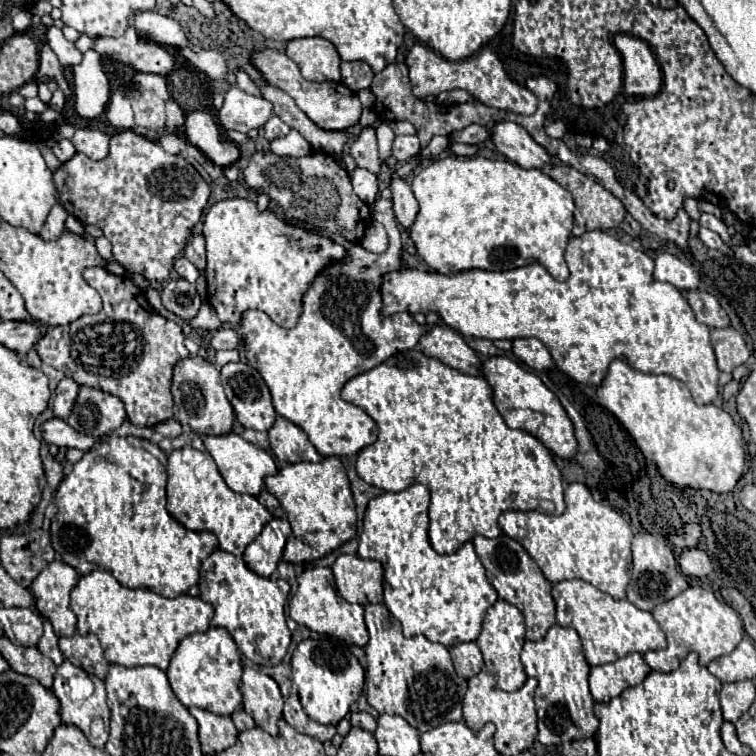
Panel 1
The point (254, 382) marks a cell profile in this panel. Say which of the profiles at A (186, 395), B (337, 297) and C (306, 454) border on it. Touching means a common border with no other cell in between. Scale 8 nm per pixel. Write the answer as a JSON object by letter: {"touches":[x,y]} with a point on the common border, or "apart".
{"A":{"touches":[226,396]},"B":{"touches":[265,383]},"C":{"touches":[273,423]}}

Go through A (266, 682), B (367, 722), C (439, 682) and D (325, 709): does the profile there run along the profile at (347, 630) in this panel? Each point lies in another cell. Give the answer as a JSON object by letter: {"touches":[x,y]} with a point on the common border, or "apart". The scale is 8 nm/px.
{"A":"apart","B":"apart","C":{"touches":[365,626]},"D":{"touches":[334,637]}}

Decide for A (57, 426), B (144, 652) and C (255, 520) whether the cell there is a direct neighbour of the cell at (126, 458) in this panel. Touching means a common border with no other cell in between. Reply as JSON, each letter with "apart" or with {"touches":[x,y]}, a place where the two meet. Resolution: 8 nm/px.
{"A":{"touches":[92,446]},"B":{"touches":[130,586]},"C":{"touches":[175,518]}}

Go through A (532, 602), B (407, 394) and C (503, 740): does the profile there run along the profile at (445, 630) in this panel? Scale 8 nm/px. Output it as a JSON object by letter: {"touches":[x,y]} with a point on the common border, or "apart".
{"A":{"touches":[484,569]},"B":{"touches":[428,518]},"C":"apart"}

